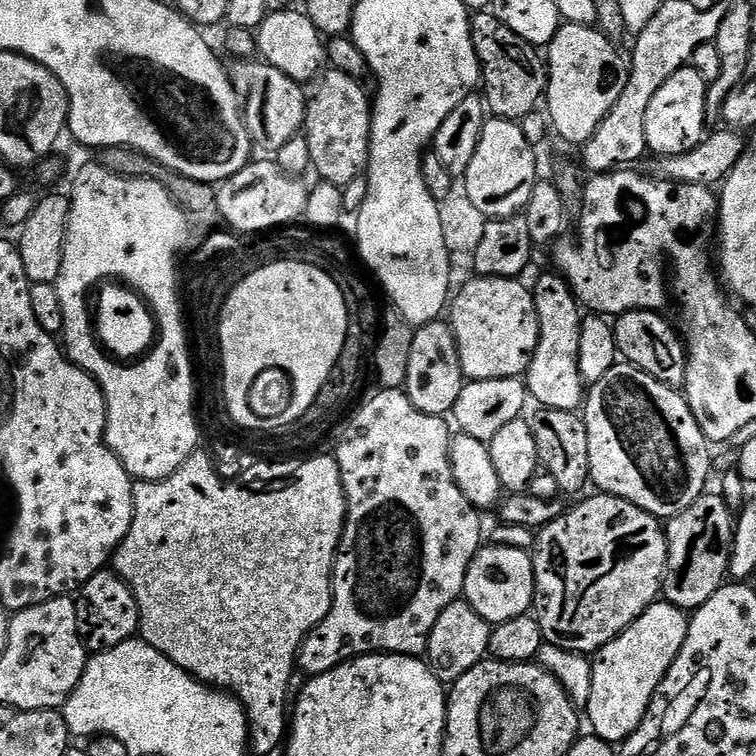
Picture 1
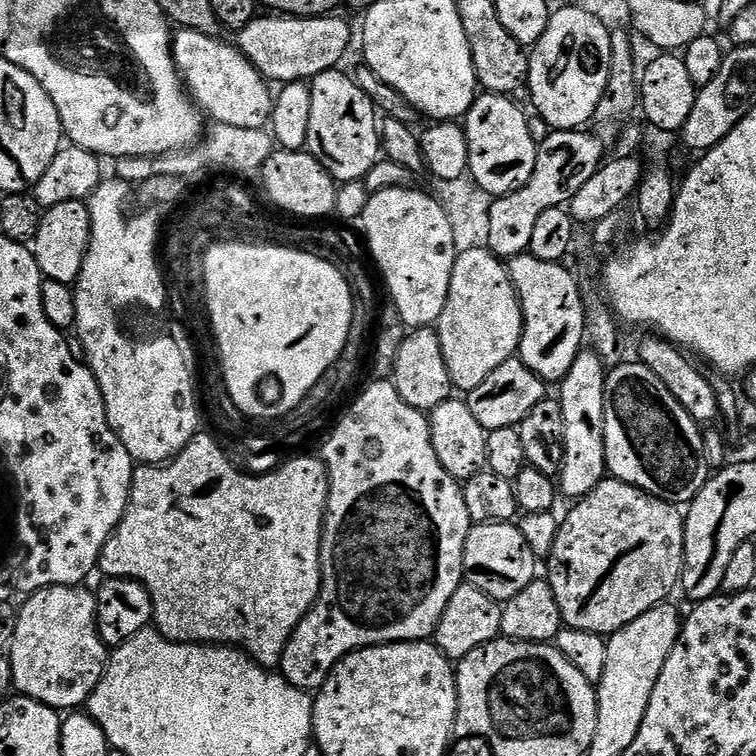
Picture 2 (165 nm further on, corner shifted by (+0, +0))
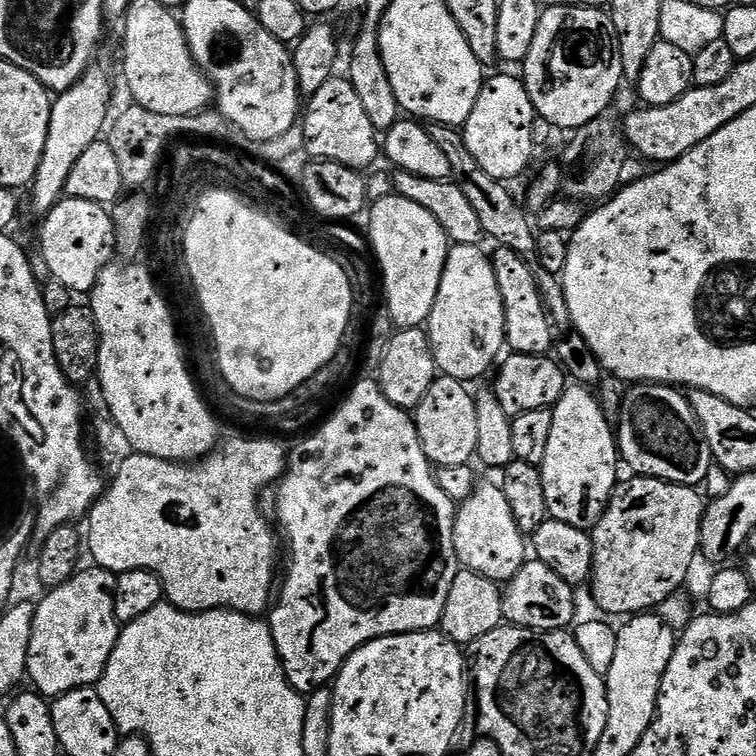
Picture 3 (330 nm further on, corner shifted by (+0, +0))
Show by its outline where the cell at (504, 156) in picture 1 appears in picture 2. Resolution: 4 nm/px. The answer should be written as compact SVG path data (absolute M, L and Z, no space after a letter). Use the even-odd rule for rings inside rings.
M477 95L472 109L462 120L468 139L468 172L493 198L522 190L534 174L538 140L532 137L527 114L514 101L512 96Z

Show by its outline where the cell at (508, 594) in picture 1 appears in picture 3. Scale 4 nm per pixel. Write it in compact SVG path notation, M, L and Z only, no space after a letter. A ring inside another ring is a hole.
M481 483L474 495L457 507L454 550L460 559L461 569L482 574L497 582L507 582L514 578L514 574L518 574L518 570L522 570L526 562L524 548L526 552L526 536L520 532L499 483Z

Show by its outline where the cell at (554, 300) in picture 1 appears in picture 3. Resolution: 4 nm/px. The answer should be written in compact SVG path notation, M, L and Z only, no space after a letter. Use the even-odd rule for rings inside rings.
M502 247L490 259L494 266L494 274L498 278L498 290L502 290L502 302L506 314L504 338L507 347L512 352L521 352L531 356L551 353L554 348L552 319L548 317L548 311L544 308L534 274L528 269L528 262L518 254L514 254L514 250Z

